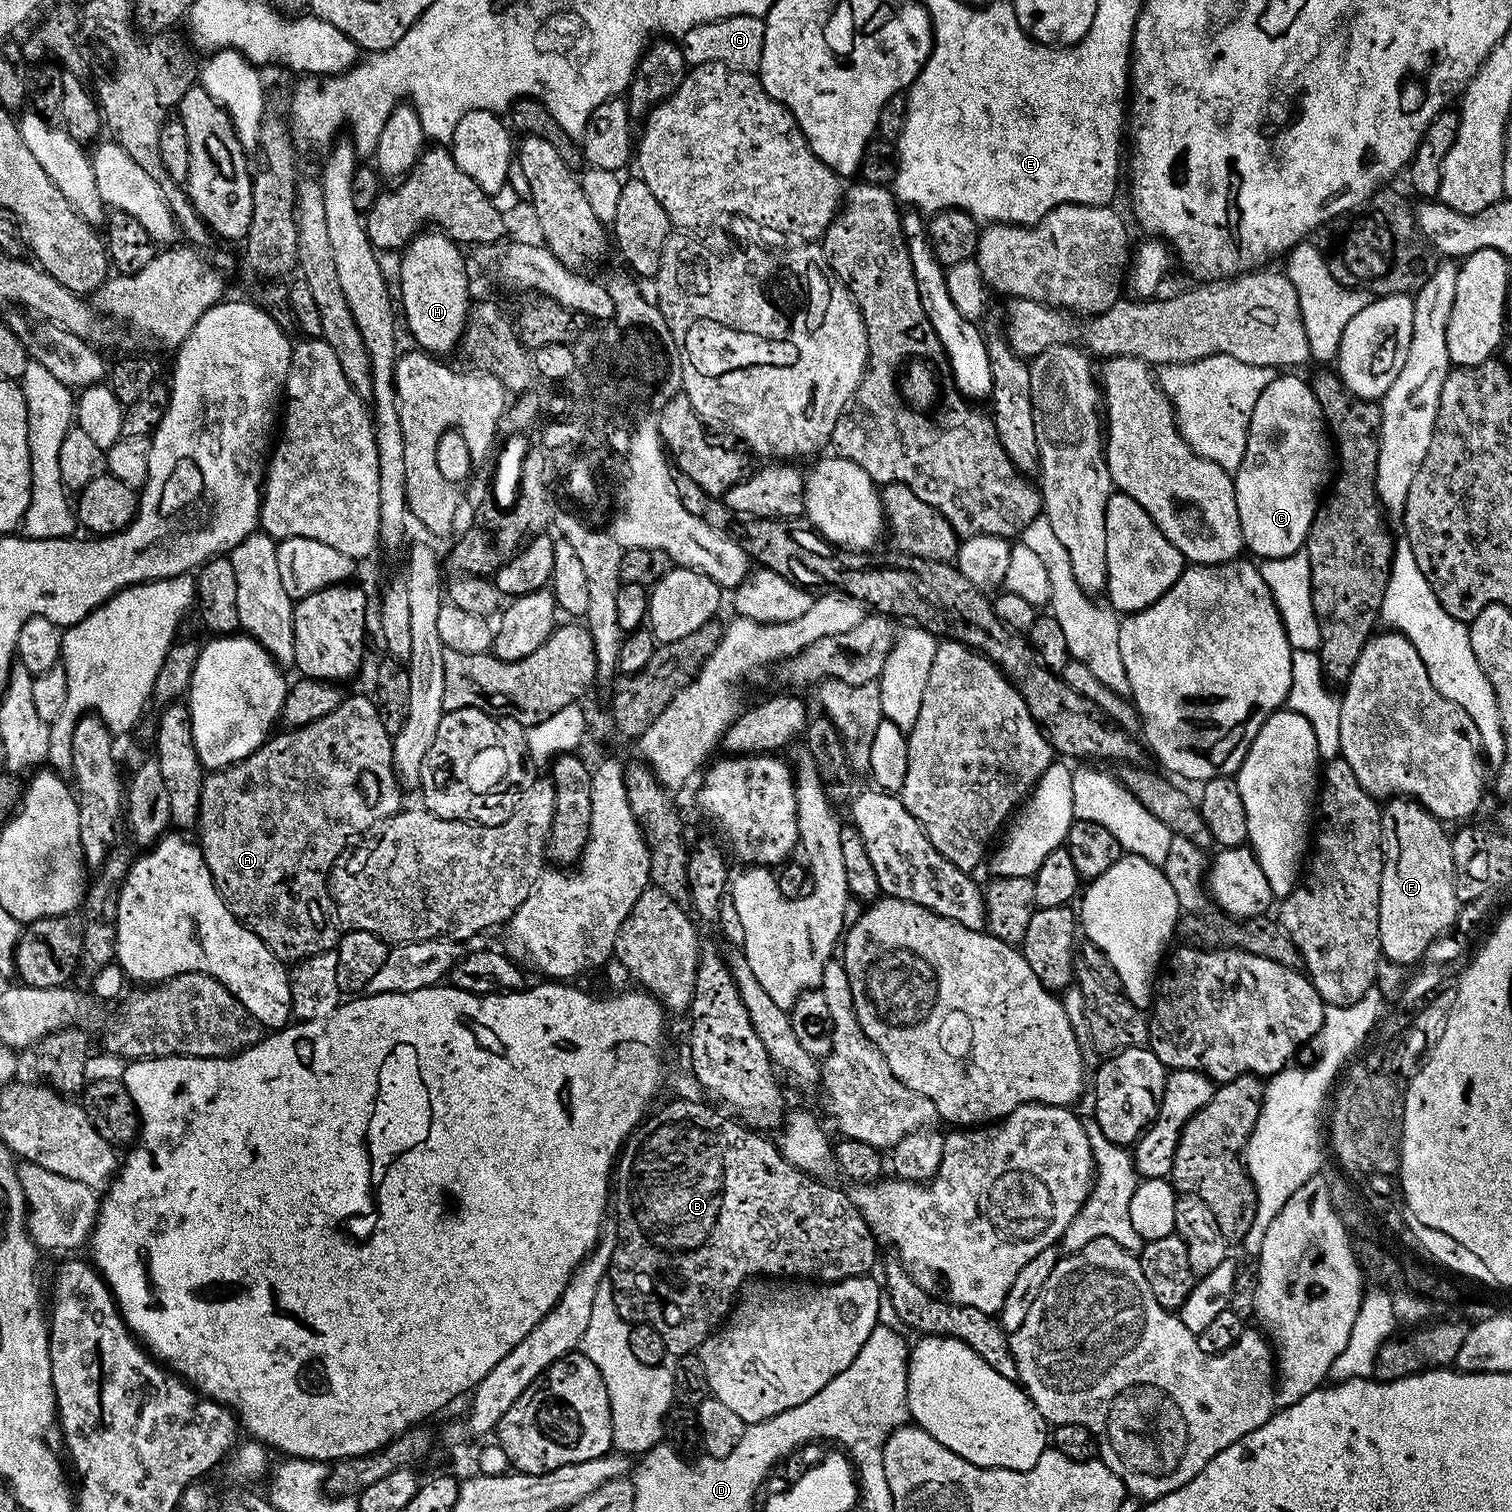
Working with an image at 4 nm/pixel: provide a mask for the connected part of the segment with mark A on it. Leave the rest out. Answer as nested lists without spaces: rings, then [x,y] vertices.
[[[348,694],[343,697],[341,704],[336,709],[330,710],[330,714],[326,714],[326,718],[318,718],[318,722],[310,722],[301,728],[277,731],[275,735],[265,740],[257,752],[250,754],[246,759],[240,760],[228,768],[217,768],[209,771],[205,775],[198,821],[200,852],[204,856],[206,866],[214,878],[216,889],[219,890],[220,897],[224,899],[226,907],[280,960],[299,962],[323,952],[331,952],[340,943],[342,928],[334,915],[334,901],[332,893],[328,890],[328,878],[331,876],[332,867],[337,860],[345,855],[346,849],[349,847],[348,840],[353,839],[352,841],[355,841],[357,838],[371,833],[374,824],[392,816],[395,812],[401,811],[400,792],[402,793],[402,785],[393,768],[392,744],[393,733],[388,732],[386,726],[382,726],[375,699],[371,695],[350,696]]]

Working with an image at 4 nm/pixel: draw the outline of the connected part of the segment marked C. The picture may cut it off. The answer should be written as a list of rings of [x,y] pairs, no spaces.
[[[1277,374],[1254,402],[1246,454],[1234,470],[1245,549],[1264,560],[1282,559],[1301,551],[1333,472],[1334,444],[1311,383],[1300,376]]]

